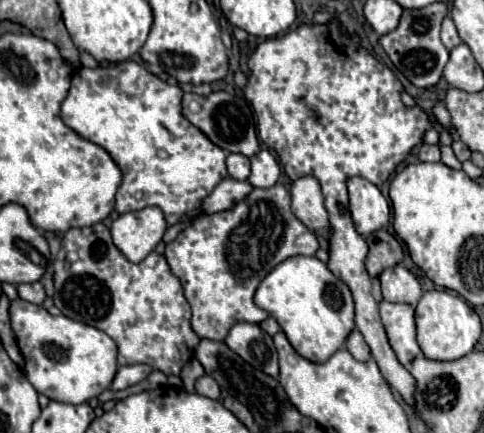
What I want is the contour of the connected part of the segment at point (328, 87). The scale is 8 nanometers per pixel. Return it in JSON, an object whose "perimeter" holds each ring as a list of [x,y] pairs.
{"perimeter":[[[331,19],[329,23],[301,23],[297,29],[287,31],[279,37],[263,41],[257,51],[249,57],[251,77],[245,85],[245,99],[253,105],[257,115],[257,135],[259,139],[277,153],[285,173],[291,181],[311,175],[319,181],[325,209],[329,213],[329,221],[333,227],[333,235],[329,239],[329,263],[327,267],[349,285],[355,301],[355,325],[365,337],[367,345],[371,347],[371,355],[377,361],[385,381],[391,389],[403,395],[403,399],[413,405],[413,383],[415,379],[411,373],[397,361],[381,317],[379,305],[371,295],[371,277],[365,269],[367,257],[367,241],[357,233],[351,213],[349,213],[349,197],[347,197],[347,181],[355,175],[365,177],[375,185],[383,185],[391,173],[395,173],[397,165],[403,163],[411,149],[423,141],[423,135],[433,127],[431,115],[425,113],[421,107],[407,107],[401,101],[403,85],[395,77],[395,73],[385,65],[379,63],[367,49],[361,47],[359,35],[347,35],[341,29],[339,19]]]}

